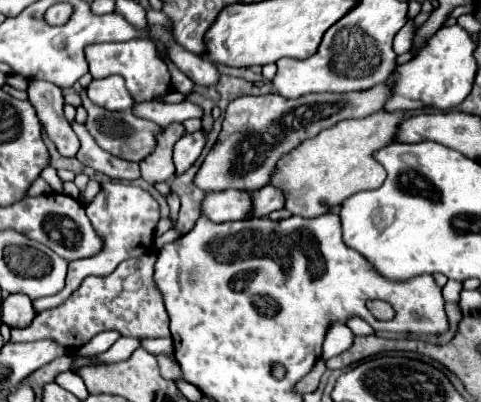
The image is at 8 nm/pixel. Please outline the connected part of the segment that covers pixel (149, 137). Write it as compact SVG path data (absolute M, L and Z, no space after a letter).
M84 89L80 93L80 97L82 97L82 105L84 105L86 113L88 113L84 125L86 125L88 133L94 137L94 141L104 151L110 151L112 155L116 155L120 159L126 159L126 161L140 161L146 155L150 155L150 151L154 151L154 147L156 147L156 133L160 131L160 127L156 123L140 119L140 117L136 117L130 111L108 111L108 109L102 109L102 107L94 105L86 97Z

